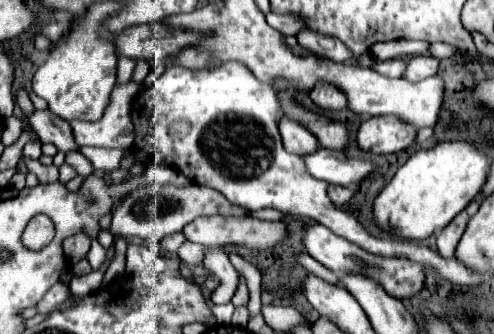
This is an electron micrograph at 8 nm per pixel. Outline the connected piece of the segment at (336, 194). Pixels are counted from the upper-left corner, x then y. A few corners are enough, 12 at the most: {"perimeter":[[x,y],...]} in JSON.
{"perimeter":[[328,186],[328,198],[342,206],[352,198],[346,186]]}

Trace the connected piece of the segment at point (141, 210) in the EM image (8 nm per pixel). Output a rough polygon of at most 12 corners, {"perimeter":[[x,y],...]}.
{"perimeter":[[138,188],[112,212],[112,234],[176,254],[198,216],[244,216],[220,192]]}

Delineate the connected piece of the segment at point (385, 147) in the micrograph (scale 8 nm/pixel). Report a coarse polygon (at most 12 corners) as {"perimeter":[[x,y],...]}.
{"perimeter":[[398,116],[360,124],[358,146],[394,154],[414,144],[416,128]]}

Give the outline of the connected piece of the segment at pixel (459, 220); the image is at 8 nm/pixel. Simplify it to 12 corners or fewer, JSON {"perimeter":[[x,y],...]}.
{"perimeter":[[470,202],[446,228],[438,232],[438,252],[456,254],[470,216],[478,202]]}

